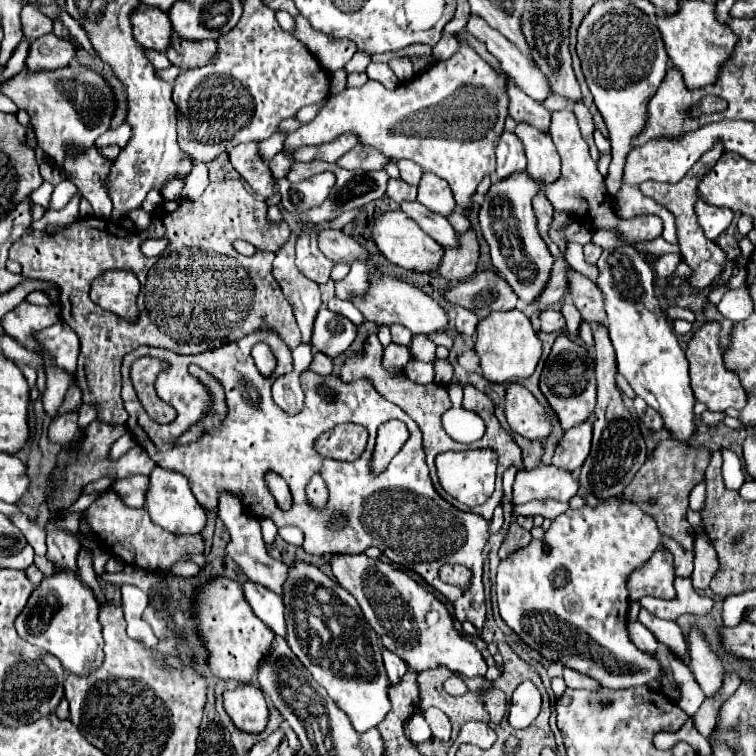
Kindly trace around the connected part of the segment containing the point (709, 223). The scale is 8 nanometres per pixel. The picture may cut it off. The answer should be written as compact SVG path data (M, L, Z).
M698 200L696 202L696 216L698 216L698 222L700 222L704 234L710 240L716 240L732 224L734 212L730 208L718 208L718 206L712 206L704 200Z

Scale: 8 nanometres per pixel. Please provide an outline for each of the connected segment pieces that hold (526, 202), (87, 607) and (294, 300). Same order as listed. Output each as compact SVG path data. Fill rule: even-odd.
M520 172L520 176L510 176L508 180L498 180L492 184L480 208L480 228L490 246L492 264L502 276L506 276L508 284L524 306L530 306L538 300L542 290L548 286L554 264L548 246L538 236L536 218L530 204L538 190L540 186L534 184L526 172Z
M56 572L40 582L32 592L26 608L16 618L16 630L26 642L54 654L70 674L86 676L96 672L104 662L102 634L98 622L98 602L72 572ZM48 612L50 620L48 620Z
M296 234L290 236L290 242L276 252L274 258L274 278L280 284L284 296L294 308L294 316L298 320L302 340L310 342L312 336L312 320L316 318L316 312L322 306L318 284L308 280L306 276L300 276L300 272L294 268L294 240Z

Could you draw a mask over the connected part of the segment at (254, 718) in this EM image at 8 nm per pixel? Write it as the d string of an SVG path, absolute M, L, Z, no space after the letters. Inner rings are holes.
M238 684L224 692L224 710L234 726L244 732L262 732L268 722L268 708L264 694L254 684Z

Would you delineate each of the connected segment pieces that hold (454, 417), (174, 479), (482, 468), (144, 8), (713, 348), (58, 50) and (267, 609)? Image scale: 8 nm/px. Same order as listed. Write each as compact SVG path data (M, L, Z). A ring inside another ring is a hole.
M458 382L446 384L446 390L452 400L452 408L442 414L442 426L450 438L456 442L476 442L484 436L486 424L484 420L462 406L462 386Z
M156 466L148 478L150 478L150 484L146 490L146 510L152 516L154 524L158 524L164 530L174 532L174 534L196 534L196 532L204 530L206 512L204 512L204 508L200 508L198 500L194 498L186 476L182 476L180 472Z
M490 448L478 450L462 450L462 452L442 452L436 458L438 478L442 488L458 502L466 506L480 506L484 504L494 492L494 478L496 478L496 464L498 456Z
M140 2L136 10L130 14L130 22L136 42L140 42L144 48L164 52L170 46L172 24L166 12L160 12L158 8Z
M704 322L690 338L686 348L686 358L690 362L690 380L696 400L704 402L712 412L724 412L726 408L742 410L748 402L748 392L744 390L736 372L724 366L724 350L720 348L720 330L718 322Z
M54 32L36 38L30 46L26 58L26 68L30 72L58 70L68 66L76 58L76 44L70 36L56 36Z
M246 580L242 584L244 590L244 598L250 604L252 612L274 632L280 636L286 636L286 624L284 624L284 604L282 598L278 594L274 594L272 590Z

